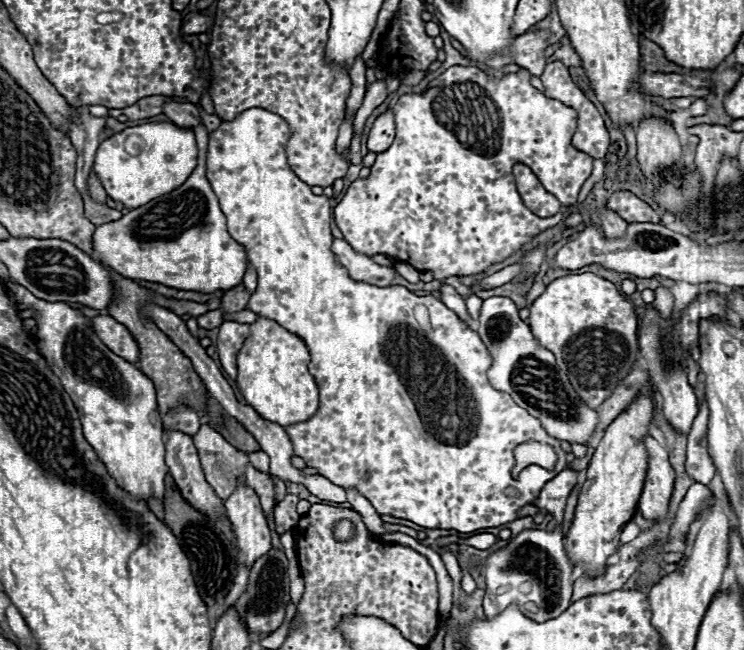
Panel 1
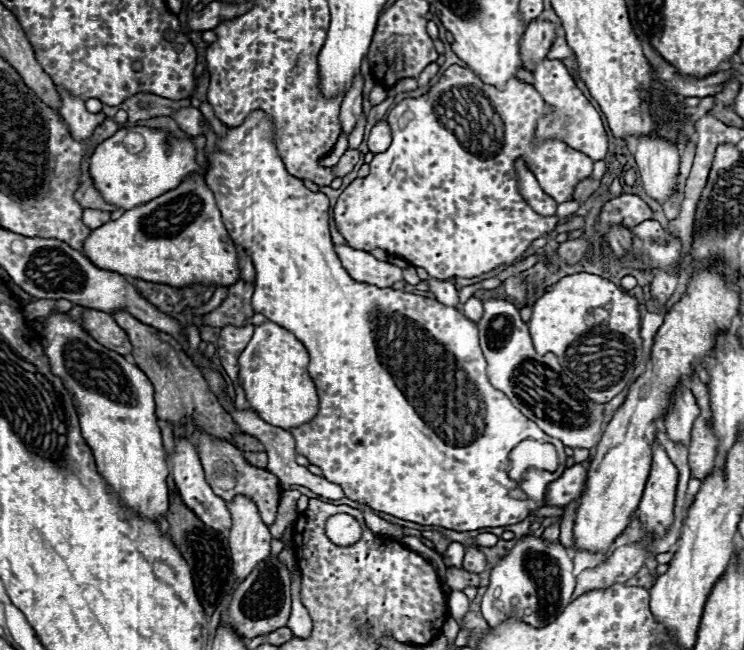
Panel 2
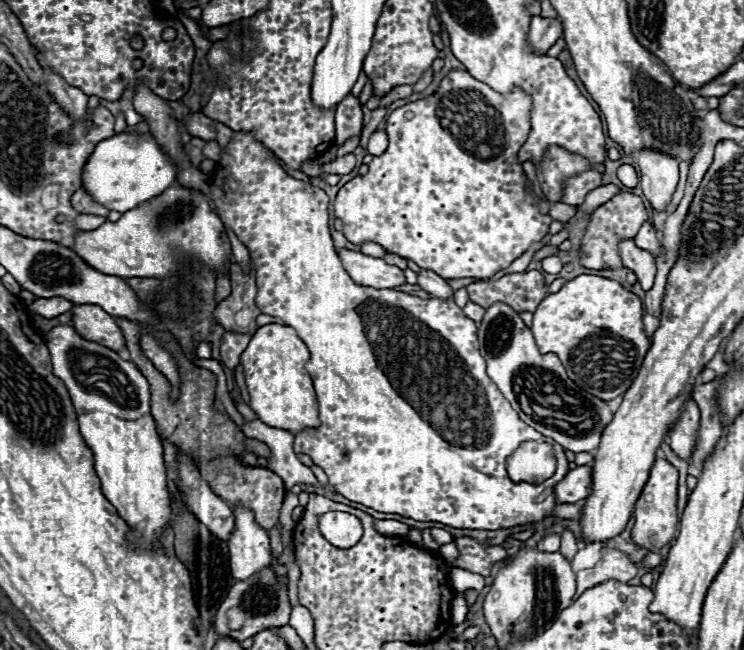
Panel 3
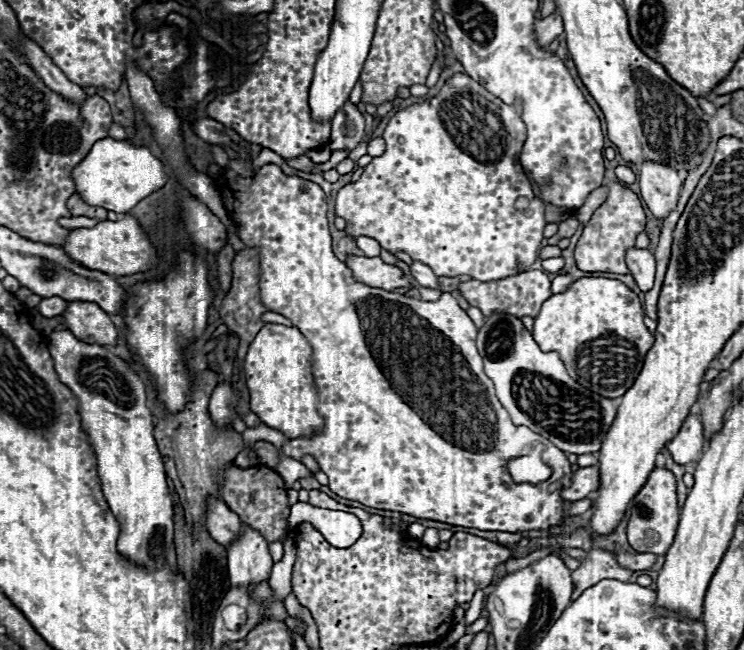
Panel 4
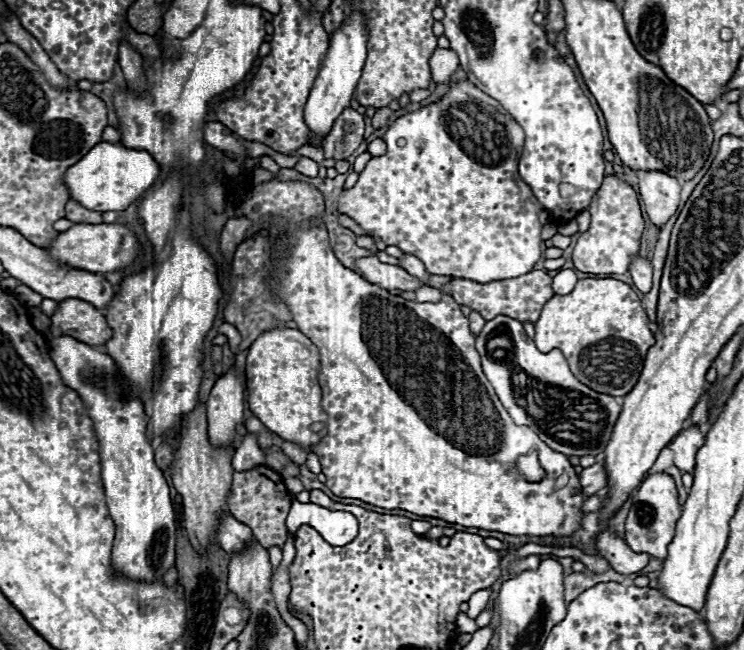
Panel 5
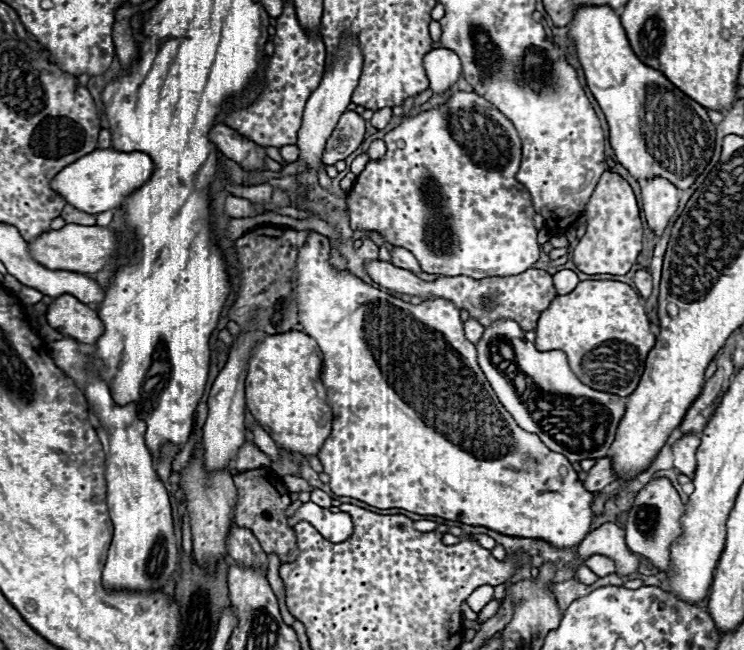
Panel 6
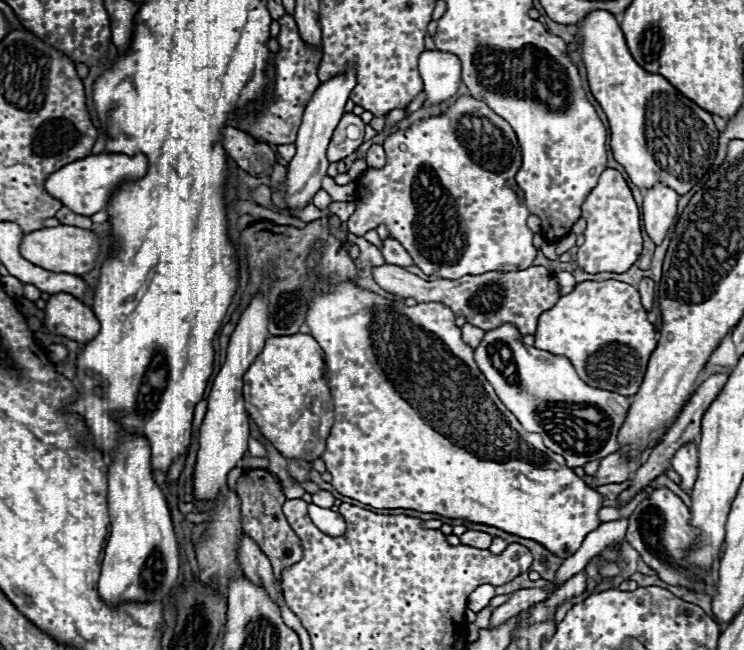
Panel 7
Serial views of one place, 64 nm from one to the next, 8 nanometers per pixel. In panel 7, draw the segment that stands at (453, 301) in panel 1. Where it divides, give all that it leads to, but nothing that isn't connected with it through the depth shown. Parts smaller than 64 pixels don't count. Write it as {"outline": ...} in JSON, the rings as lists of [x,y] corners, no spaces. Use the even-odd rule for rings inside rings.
{"outline":[[[386,238],[382,242],[382,254],[386,258],[388,264],[394,264],[394,266],[400,266],[400,268],[408,268],[408,266],[414,266],[410,254],[392,238]]]}

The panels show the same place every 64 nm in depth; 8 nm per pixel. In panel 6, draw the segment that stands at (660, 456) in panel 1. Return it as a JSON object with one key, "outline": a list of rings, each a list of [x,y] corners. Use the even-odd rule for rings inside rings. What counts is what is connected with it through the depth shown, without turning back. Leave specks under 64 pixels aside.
{"outline":[[[654,478],[638,492],[634,506],[628,512],[626,520],[626,544],[632,552],[642,554],[662,572],[668,572],[670,566],[670,544],[680,536],[680,516],[684,514],[684,504],[668,478]]]}

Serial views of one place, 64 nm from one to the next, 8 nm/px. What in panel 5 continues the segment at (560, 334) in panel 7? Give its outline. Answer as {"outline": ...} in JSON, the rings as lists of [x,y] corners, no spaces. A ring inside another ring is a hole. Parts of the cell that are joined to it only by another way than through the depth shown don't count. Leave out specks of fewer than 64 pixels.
{"outline":[[[584,278],[566,296],[554,294],[542,308],[536,322],[534,342],[540,350],[562,350],[572,374],[588,388],[624,396],[634,388],[654,334],[648,328],[648,316],[640,306],[636,292],[614,278]],[[610,358],[610,360],[608,360]]]}

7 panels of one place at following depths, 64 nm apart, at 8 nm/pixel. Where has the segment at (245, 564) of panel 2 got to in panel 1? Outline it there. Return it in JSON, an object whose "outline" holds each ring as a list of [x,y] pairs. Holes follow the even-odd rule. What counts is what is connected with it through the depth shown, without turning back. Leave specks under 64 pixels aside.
{"outline":[[[240,484],[224,500],[224,506],[234,526],[236,548],[240,550],[238,562],[252,566],[252,562],[256,562],[260,556],[264,556],[272,548],[270,528],[262,512],[260,498],[250,486]]]}

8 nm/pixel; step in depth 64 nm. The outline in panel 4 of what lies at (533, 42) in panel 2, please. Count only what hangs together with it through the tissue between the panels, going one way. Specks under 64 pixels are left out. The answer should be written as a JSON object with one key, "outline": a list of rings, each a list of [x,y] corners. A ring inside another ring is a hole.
{"outline":[[[554,12],[548,18],[542,18],[540,22],[534,22],[534,36],[540,46],[550,46],[550,42],[558,38],[562,32],[564,32],[564,26],[558,12]]]}

